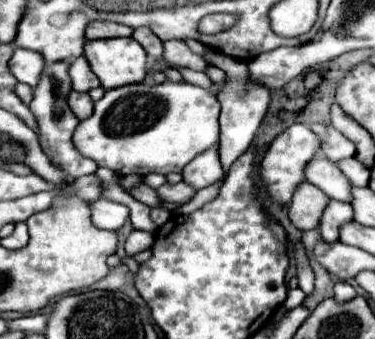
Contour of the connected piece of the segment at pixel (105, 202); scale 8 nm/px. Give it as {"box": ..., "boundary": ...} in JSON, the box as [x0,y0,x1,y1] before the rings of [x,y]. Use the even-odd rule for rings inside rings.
{"box":[90,199,130,231],"boundary":[[[98,199],[90,203],[90,207],[92,207],[92,221],[100,229],[116,231],[126,223],[130,215],[128,207],[110,199]]]}

